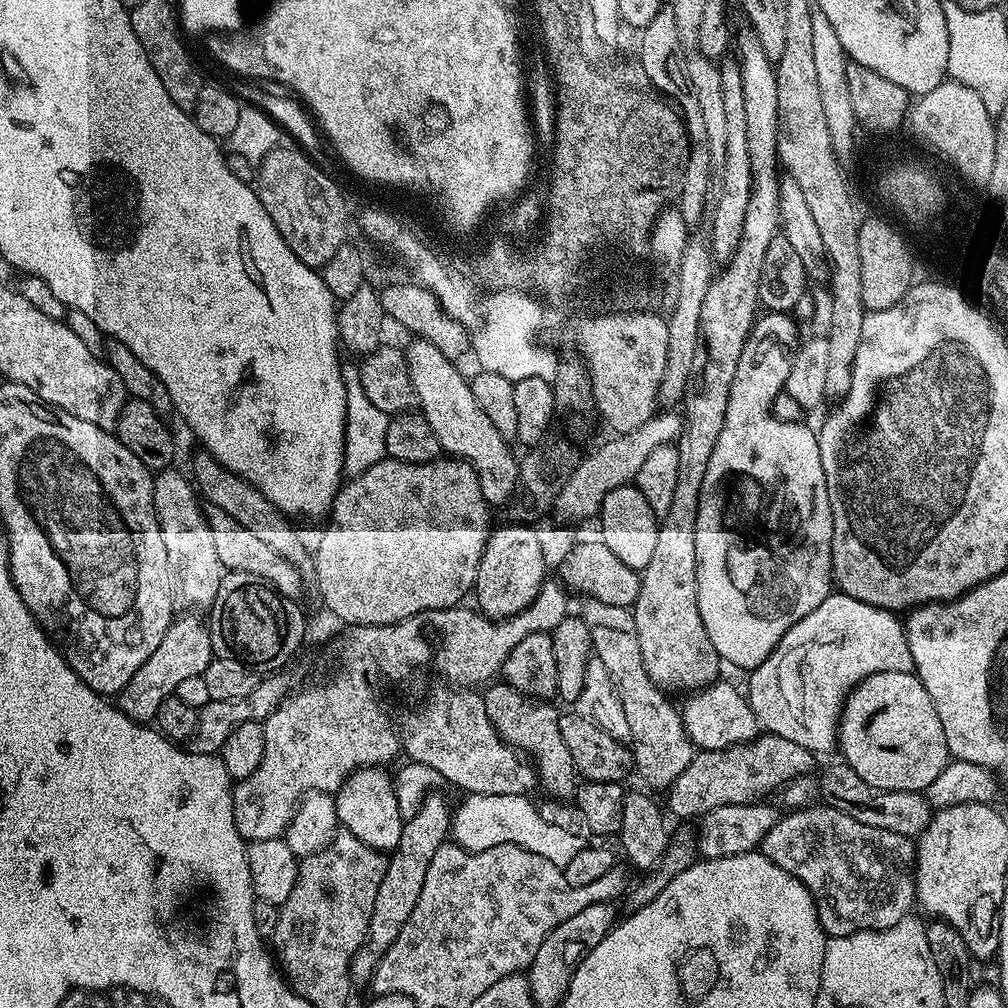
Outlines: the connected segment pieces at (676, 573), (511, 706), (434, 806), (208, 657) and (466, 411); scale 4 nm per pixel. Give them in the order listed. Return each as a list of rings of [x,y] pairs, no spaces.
[[[744,26],[734,36],[734,50],[738,57],[742,74],[742,103],[746,110],[746,142],[750,150],[750,166],[752,167],[752,189],[750,200],[746,202],[746,220],[742,226],[742,238],[734,250],[731,260],[727,261],[724,273],[717,275],[709,283],[706,298],[702,298],[702,314],[700,315],[700,337],[698,350],[694,354],[692,375],[688,378],[688,389],[684,391],[682,401],[682,419],[684,428],[680,431],[679,440],[674,447],[678,450],[678,482],[674,486],[674,499],[670,502],[670,510],[659,517],[658,543],[654,546],[654,555],[640,572],[640,589],[632,617],[638,630],[638,643],[642,646],[642,662],[646,662],[646,670],[653,682],[661,688],[672,692],[691,693],[708,687],[717,679],[722,667],[720,655],[714,650],[714,642],[710,642],[710,634],[706,634],[706,626],[702,622],[702,614],[698,610],[698,578],[696,577],[696,523],[698,522],[698,506],[702,495],[702,478],[706,478],[706,465],[710,462],[710,454],[714,454],[714,442],[718,442],[718,434],[722,430],[722,422],[726,422],[726,406],[730,398],[730,386],[734,382],[734,370],[738,370],[738,358],[742,358],[744,340],[750,334],[752,325],[758,315],[758,282],[762,271],[762,262],[767,247],[778,234],[780,226],[780,181],[778,171],[778,82],[776,81],[776,65],[766,58],[766,50],[762,50],[762,42],[758,42],[758,34],[754,34],[751,26]]]
[[[492,682],[483,689],[482,695],[486,714],[490,714],[490,722],[500,734],[500,739],[517,750],[528,750],[537,772],[539,787],[554,796],[568,797],[575,791],[576,771],[570,750],[566,742],[562,742],[562,733],[558,730],[561,709],[556,709],[548,700],[537,700],[535,696],[522,694],[514,686],[506,682]]]
[[[436,795],[425,796],[413,816],[405,819],[402,838],[398,838],[398,846],[387,857],[386,874],[382,878],[382,886],[378,886],[374,910],[370,914],[368,936],[350,962],[353,985],[371,985],[378,962],[382,962],[386,950],[394,946],[394,938],[398,938],[402,926],[406,926],[406,918],[410,918],[411,912],[414,911],[418,894],[422,894],[422,882],[426,882],[426,866],[430,866],[438,846],[442,846],[449,839],[454,808],[451,803],[448,805],[446,797]]]
[[[180,614],[173,619],[172,624],[162,634],[162,642],[158,642],[158,650],[142,662],[138,674],[126,682],[126,686],[118,693],[118,707],[125,712],[129,718],[140,724],[148,724],[155,721],[158,714],[158,706],[166,698],[176,695],[178,685],[185,678],[203,676],[206,666],[212,661],[212,639],[208,633],[207,623],[200,620],[196,614]]]
[[[416,338],[413,341],[413,344],[406,348],[408,373],[410,374],[410,382],[414,386],[416,404],[426,418],[426,422],[430,422],[430,430],[434,430],[434,434],[440,439],[441,449],[449,457],[464,460],[475,470],[478,474],[478,486],[482,486],[482,494],[489,506],[506,503],[511,498],[512,491],[517,491],[520,478],[520,466],[517,457],[512,457],[512,452],[508,449],[511,448],[509,441],[504,440],[502,434],[498,434],[498,430],[494,430],[494,425],[491,424],[490,418],[486,418],[482,406],[478,406],[478,402],[474,402],[469,377],[467,375],[464,377],[448,361],[449,353],[443,348],[434,346],[429,340]]]

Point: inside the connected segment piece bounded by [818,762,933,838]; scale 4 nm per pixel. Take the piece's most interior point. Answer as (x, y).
(907, 813)

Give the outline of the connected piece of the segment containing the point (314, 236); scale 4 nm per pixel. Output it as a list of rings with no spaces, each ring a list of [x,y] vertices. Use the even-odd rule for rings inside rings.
[[[276,147],[259,160],[254,187],[262,206],[266,206],[266,214],[270,214],[274,226],[278,226],[278,234],[282,234],[286,246],[290,246],[290,250],[294,250],[294,254],[298,254],[306,266],[320,270],[349,239],[348,208],[344,205],[339,186],[310,157],[303,156],[304,152],[299,147],[292,147]]]

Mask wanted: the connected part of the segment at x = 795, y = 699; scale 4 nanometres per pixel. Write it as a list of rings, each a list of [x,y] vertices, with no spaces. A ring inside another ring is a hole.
[[[829,594],[822,606],[810,610],[810,614],[802,618],[802,622],[794,622],[794,626],[786,630],[776,649],[757,668],[747,673],[746,699],[757,721],[763,722],[765,733],[797,741],[813,754],[820,754],[837,747],[840,711],[857,684],[861,684],[870,674],[911,671],[913,666],[910,646],[901,617],[897,613],[858,602],[858,598]]]

